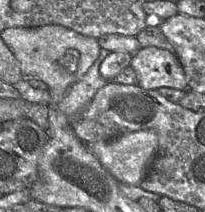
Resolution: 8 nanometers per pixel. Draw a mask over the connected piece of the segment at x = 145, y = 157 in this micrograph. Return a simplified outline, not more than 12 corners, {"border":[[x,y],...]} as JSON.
{"border":[[139,130],[87,145],[118,182],[139,186],[158,135]]}

